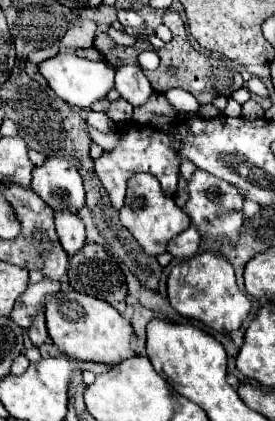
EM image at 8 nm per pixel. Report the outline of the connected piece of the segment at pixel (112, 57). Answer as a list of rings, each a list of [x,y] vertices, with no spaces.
[[[100,32],[94,38],[94,48],[104,56],[104,60],[112,68],[120,68],[126,64],[138,66],[138,54],[144,50],[152,50],[152,44],[144,42],[144,40],[136,40],[136,44],[132,44],[132,46],[120,46],[106,32]]]

